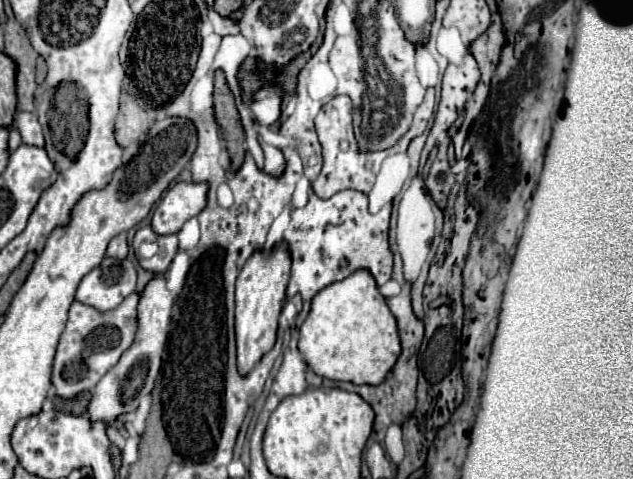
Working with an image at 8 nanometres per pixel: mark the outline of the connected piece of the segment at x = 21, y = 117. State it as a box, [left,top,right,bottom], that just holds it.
[17,111,45,147]

